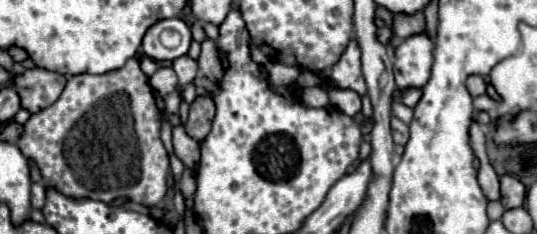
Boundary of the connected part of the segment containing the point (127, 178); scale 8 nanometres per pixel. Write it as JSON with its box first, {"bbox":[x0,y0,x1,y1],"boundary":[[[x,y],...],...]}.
{"bbox":[18,59,170,207],"boundary":[[[130,59],[114,73],[70,77],[58,101],[28,119],[18,147],[26,157],[36,161],[44,183],[54,185],[68,197],[88,197],[106,203],[122,197],[152,207],[166,195],[170,175],[168,151],[160,139],[160,129],[160,111],[148,77],[142,73],[138,59]]]}

